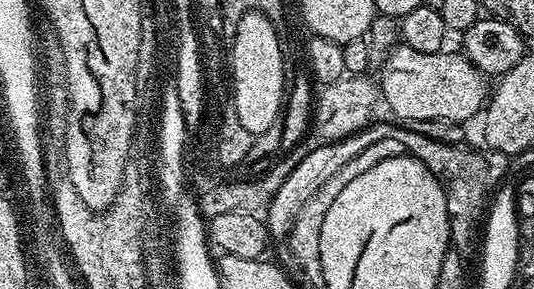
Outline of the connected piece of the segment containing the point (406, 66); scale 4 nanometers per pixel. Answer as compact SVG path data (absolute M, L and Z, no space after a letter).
M405 45L387 52L381 64L383 72L377 75L377 82L382 102L387 102L396 120L448 119L451 123L466 124L467 119L473 118L475 114L476 118L484 110L489 99L489 83L483 72L475 68L466 54L447 54L446 50L417 53L417 49L409 49Z

